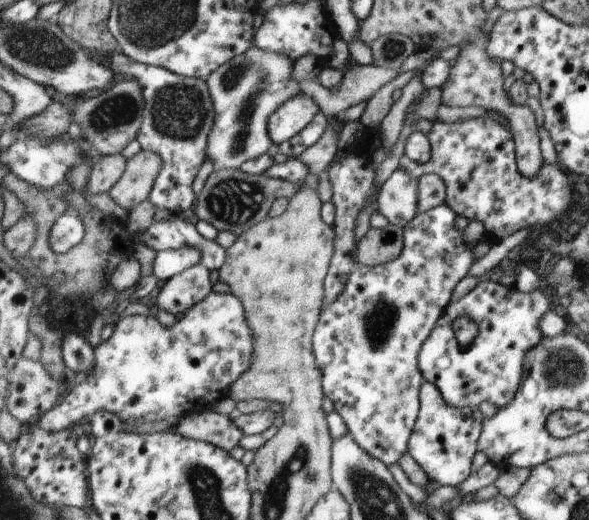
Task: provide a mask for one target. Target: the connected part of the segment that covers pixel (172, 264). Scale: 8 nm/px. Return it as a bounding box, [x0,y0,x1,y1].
[153,246,203,282]

